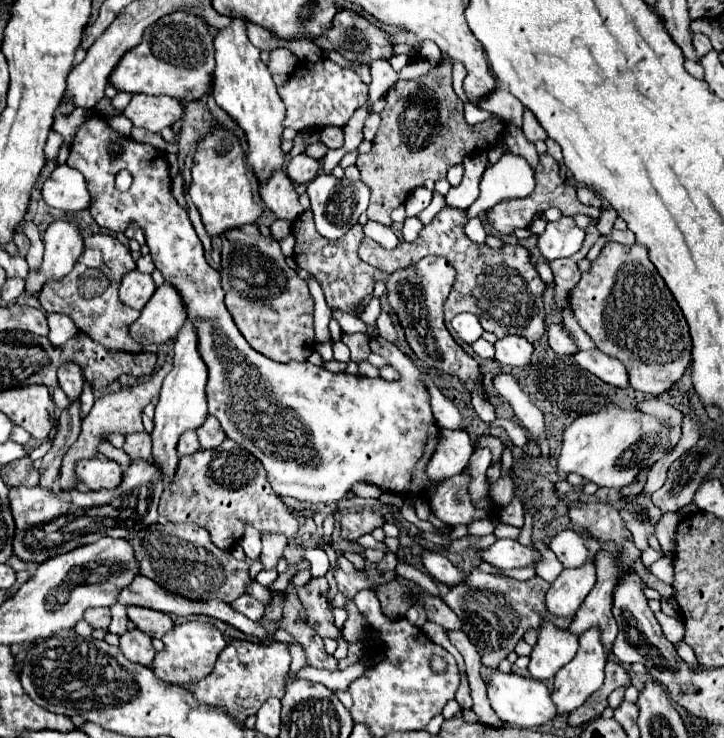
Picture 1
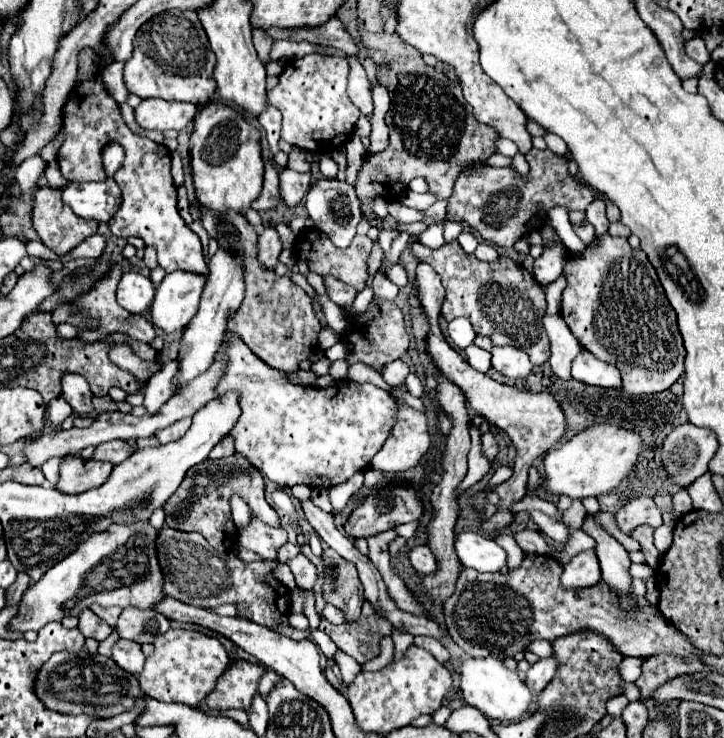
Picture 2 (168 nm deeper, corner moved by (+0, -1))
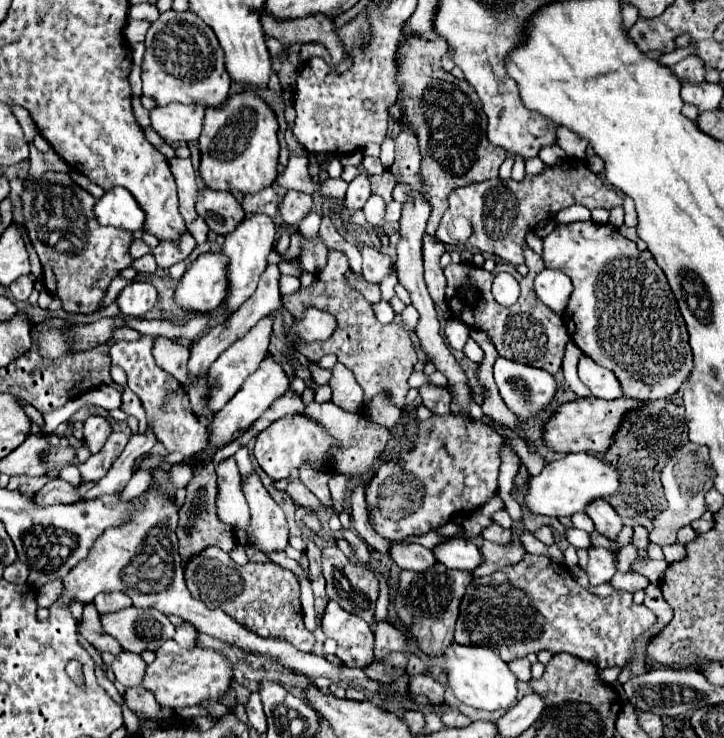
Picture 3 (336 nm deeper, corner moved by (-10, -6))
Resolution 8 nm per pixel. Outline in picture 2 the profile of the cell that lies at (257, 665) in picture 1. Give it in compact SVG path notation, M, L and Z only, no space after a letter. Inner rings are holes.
M232 661L218 679L216 689L206 697L206 705L214 709L248 709L262 673L266 673L264 667L250 665L246 661Z

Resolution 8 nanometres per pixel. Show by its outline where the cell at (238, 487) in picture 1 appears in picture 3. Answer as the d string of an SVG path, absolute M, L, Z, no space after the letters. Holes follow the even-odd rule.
M200 468L200 474L186 486L186 500L180 506L180 520L178 520L178 542L180 542L180 556L186 562L192 554L198 554L206 546L218 546L230 552L236 546L234 528L226 526L216 514L216 496L218 496L218 476L214 468Z

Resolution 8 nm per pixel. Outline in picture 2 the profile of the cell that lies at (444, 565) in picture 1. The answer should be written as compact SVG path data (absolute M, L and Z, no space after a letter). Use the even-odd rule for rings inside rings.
M418 545L418 547L412 547L408 551L408 559L410 559L410 565L418 571L418 573L434 573L436 571L436 559L432 555L432 551L426 547L426 545Z

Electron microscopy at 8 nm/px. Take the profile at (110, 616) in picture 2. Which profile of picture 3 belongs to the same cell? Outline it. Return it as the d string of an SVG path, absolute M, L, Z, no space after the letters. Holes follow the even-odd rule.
M120 592L98 594L94 606L96 606L96 610L98 610L100 614L112 614L112 612L130 608L130 606L132 606L132 600L130 600L126 594L120 594Z

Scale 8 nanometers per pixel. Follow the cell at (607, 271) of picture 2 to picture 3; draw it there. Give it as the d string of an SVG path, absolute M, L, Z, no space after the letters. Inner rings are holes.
M572 222L556 226L544 238L544 264L546 268L562 270L572 280L572 296L564 310L564 324L576 346L590 356L596 364L612 370L622 384L624 396L632 400L658 400L668 398L680 390L692 372L692 350L688 344L686 322L678 310L678 302L666 282L664 272L654 262L648 250L640 252L636 244L624 238L614 226L588 222Z

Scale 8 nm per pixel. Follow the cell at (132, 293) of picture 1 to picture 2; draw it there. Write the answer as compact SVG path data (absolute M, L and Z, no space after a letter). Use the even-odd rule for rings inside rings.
M124 273L118 283L118 303L130 313L144 313L154 299L154 285L140 273Z

